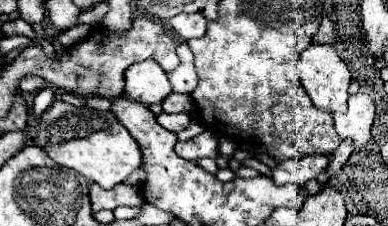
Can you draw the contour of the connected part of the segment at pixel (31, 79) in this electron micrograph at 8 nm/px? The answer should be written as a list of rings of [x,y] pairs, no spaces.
[[[28,75],[28,77],[22,77],[22,81],[20,81],[22,93],[36,93],[44,87],[46,87],[46,81],[42,81],[42,77],[38,77],[38,75]]]

